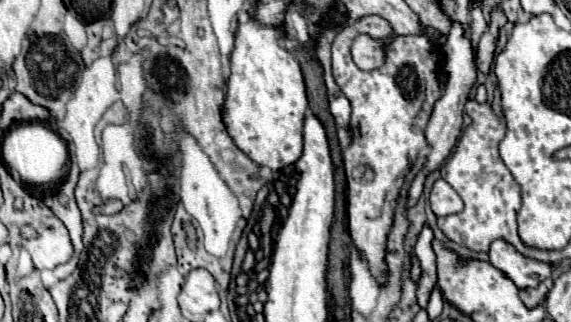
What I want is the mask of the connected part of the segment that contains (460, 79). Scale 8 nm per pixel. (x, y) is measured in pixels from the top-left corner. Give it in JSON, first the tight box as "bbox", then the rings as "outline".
{"bbox":[406,23,476,207],"outline":[[[452,23],[452,29],[448,33],[448,39],[446,39],[446,45],[442,47],[442,63],[444,63],[444,69],[448,73],[448,83],[446,83],[446,91],[442,93],[442,97],[436,101],[434,105],[434,111],[432,111],[432,117],[428,121],[428,129],[426,129],[426,141],[430,145],[430,155],[424,163],[424,167],[418,171],[418,175],[412,179],[410,183],[410,189],[408,189],[408,203],[406,207],[414,207],[424,191],[424,181],[426,177],[436,171],[444,159],[450,155],[452,147],[456,145],[456,139],[460,135],[460,127],[462,127],[462,111],[464,111],[464,103],[468,99],[468,91],[470,87],[474,85],[476,81],[476,61],[474,61],[474,53],[472,53],[472,47],[470,47],[470,39],[464,37],[462,33],[462,27],[458,23]]]}

